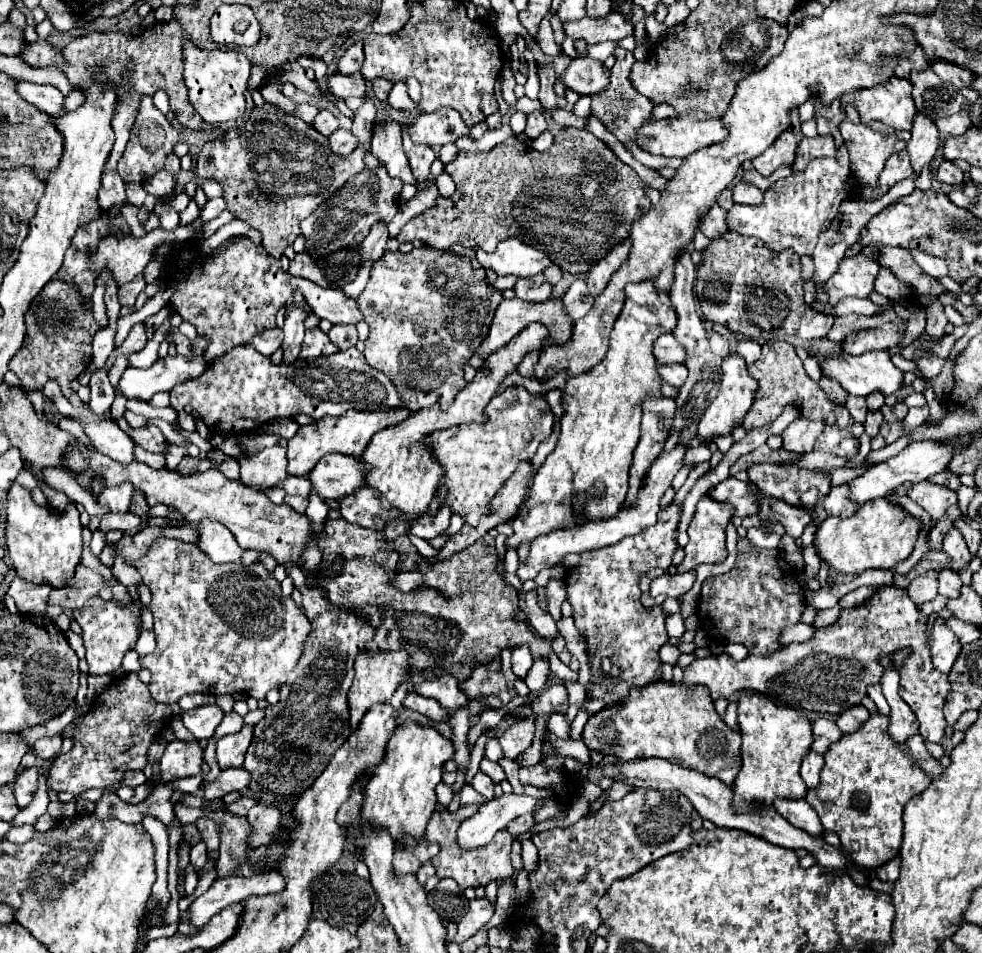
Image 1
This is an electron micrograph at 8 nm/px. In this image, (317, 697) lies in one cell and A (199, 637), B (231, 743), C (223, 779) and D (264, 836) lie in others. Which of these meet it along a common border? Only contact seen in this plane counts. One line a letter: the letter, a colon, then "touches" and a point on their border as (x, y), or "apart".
A: touches (303, 648)
B: touches (248, 747)
C: touches (249, 776)
D: touches (273, 805)

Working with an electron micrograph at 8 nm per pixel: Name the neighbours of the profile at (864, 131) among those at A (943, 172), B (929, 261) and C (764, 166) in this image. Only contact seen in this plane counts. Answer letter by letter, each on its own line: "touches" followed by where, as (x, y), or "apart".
A: apart
B: apart
C: apart

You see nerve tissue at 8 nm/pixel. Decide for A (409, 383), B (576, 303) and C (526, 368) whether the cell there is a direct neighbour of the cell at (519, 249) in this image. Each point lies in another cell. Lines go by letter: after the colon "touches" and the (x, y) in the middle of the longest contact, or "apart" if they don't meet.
A: touches (475, 256)
B: apart
C: apart

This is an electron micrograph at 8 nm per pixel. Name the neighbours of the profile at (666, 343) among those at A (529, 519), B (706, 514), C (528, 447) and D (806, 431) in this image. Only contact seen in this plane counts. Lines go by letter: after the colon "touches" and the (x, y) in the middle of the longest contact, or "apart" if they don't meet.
A: touches (653, 344)
B: apart
C: apart
D: apart

